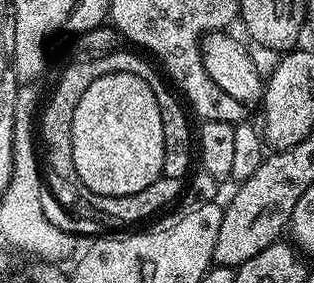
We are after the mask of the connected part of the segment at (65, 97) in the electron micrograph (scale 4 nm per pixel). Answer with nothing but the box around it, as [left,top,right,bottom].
[37,49,193,179]

